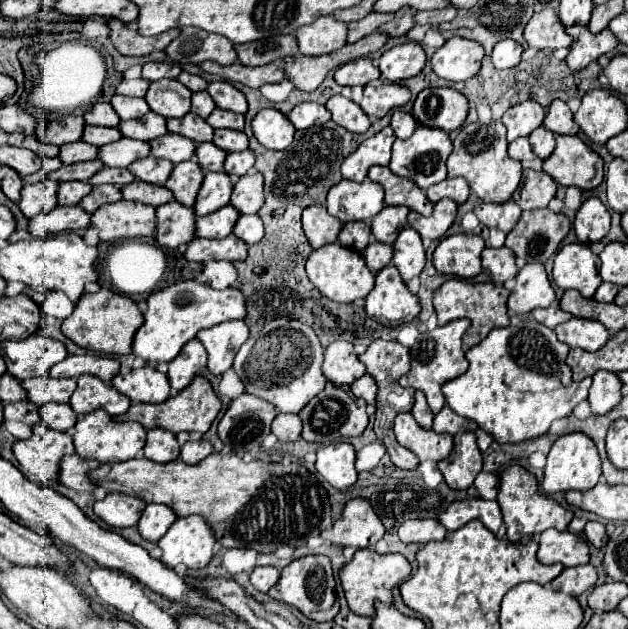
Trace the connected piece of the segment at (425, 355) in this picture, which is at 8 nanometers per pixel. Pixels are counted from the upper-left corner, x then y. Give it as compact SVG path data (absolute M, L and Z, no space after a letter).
M456 319L456 321L450 321L448 325L444 327L436 327L434 331L426 331L426 333L420 333L418 341L414 343L414 347L410 349L410 355L412 355L412 369L400 377L400 385L402 387L412 387L412 389L420 389L426 399L428 399L428 405L432 409L432 413L440 413L440 409L444 407L444 395L440 391L440 387L466 373L468 369L468 361L464 357L464 351L462 351L462 335L466 333L466 329L470 327L470 321L466 319Z

